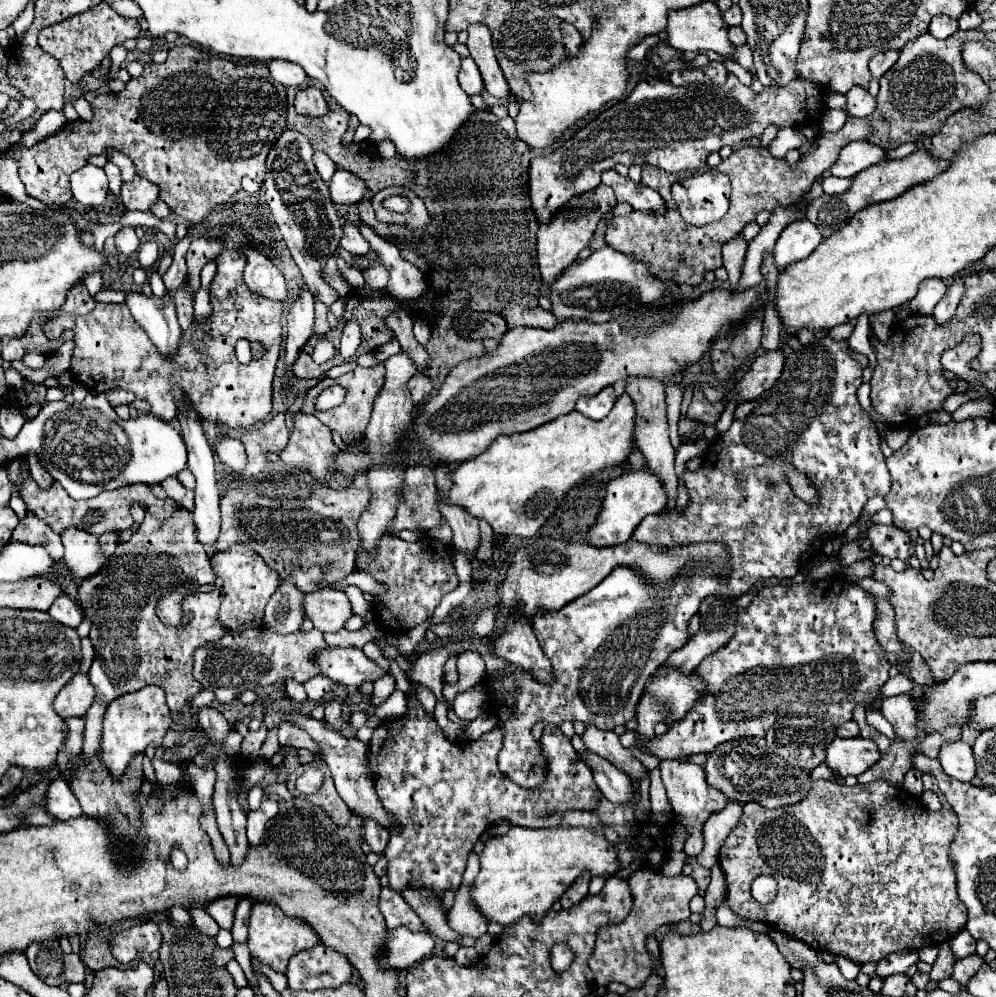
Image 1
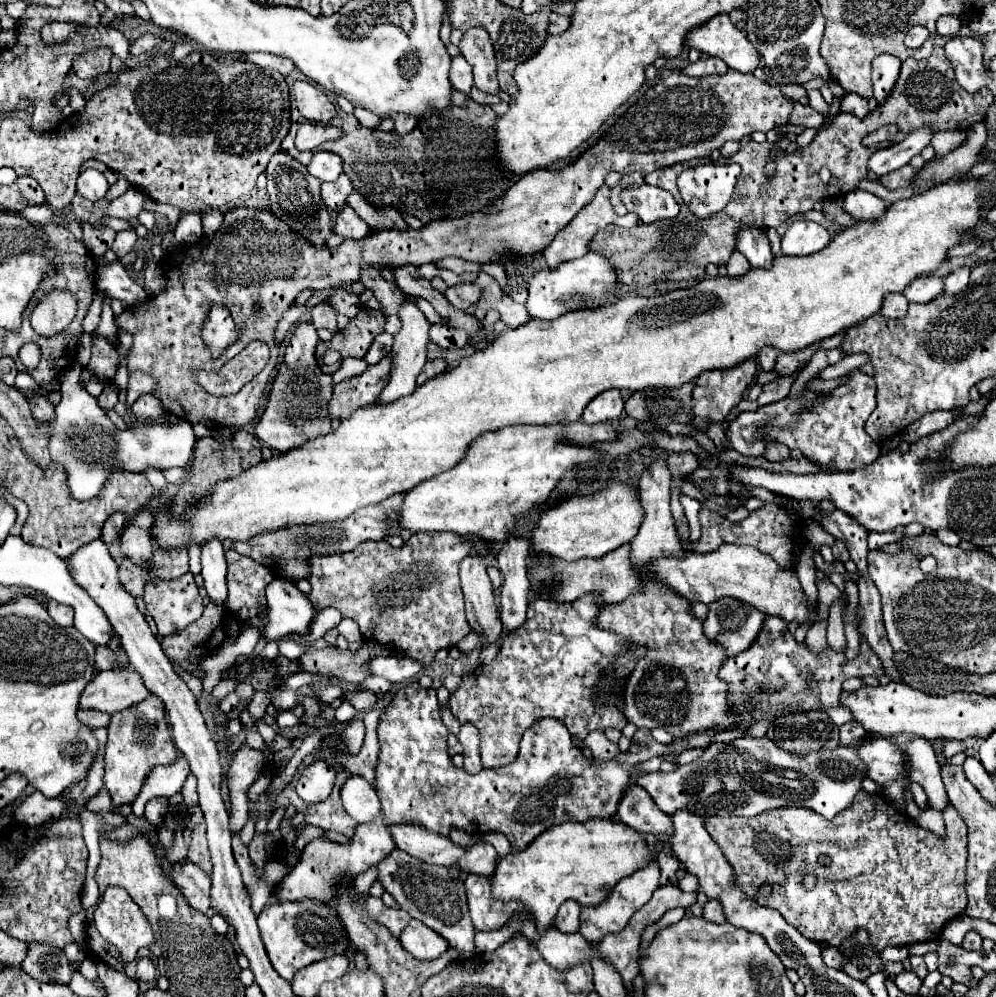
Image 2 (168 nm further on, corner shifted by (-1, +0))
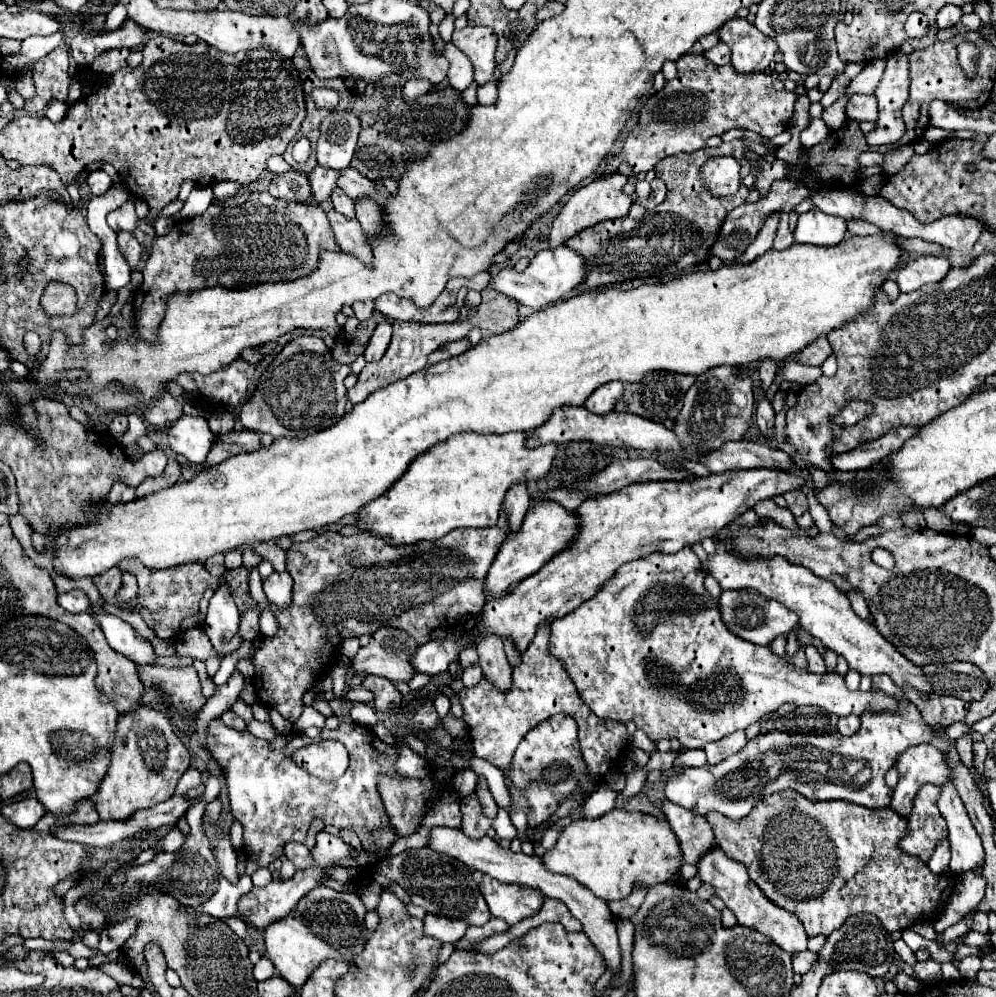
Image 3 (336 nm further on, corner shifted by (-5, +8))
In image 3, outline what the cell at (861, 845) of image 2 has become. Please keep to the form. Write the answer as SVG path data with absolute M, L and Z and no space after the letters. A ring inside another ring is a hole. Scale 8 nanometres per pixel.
M781 791L761 799L757 807L739 821L709 813L709 825L715 831L717 845L747 867L751 881L755 881L775 905L797 915L809 937L819 933L831 935L849 915L857 913L875 915L889 933L905 931L917 921L935 921L957 883L955 877L935 875L921 859L901 851L899 841L905 837L907 825L905 817L897 815L891 807L869 809L849 801L809 801L797 791Z

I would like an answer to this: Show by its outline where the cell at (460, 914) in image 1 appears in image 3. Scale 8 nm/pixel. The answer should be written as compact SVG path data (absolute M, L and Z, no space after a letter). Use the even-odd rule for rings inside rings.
M483 875L479 889L489 905L491 915L507 921L509 925L515 925L517 921L537 913L545 901L537 889L521 887L515 883L501 883L489 875Z

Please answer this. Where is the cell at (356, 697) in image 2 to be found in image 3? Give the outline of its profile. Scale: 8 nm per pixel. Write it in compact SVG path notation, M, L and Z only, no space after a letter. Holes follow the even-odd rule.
M371 677L369 683L373 695L375 695L375 709L377 711L389 711L389 707L393 703L401 703L401 693L393 687L393 683L389 683L387 679L379 679L379 677Z

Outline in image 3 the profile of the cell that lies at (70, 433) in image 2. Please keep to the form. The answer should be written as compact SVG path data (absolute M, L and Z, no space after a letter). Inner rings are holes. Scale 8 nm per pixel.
M181 415L167 431L169 447L173 453L183 455L191 463L205 463L215 435L211 433L205 417Z

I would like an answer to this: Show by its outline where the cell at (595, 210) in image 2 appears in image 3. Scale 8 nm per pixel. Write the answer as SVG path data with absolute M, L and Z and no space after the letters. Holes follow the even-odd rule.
M611 173L609 177L599 177L595 181L591 181L589 185L577 189L569 201L563 205L563 209L559 211L559 215L555 217L553 221L553 227L551 227L551 233L549 233L549 247L551 249L557 249L561 245L567 243L567 239L571 239L575 233L587 229L587 227L593 227L601 221L607 221L607 219L617 219L617 217L625 217L629 213L629 207L631 207L631 197L623 193L623 185L627 183L627 177L621 175L621 173Z

